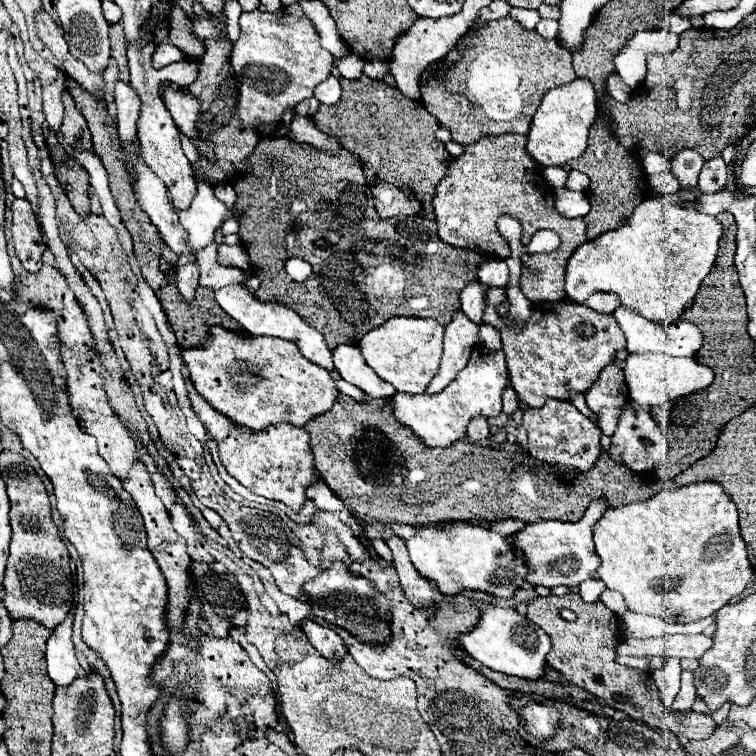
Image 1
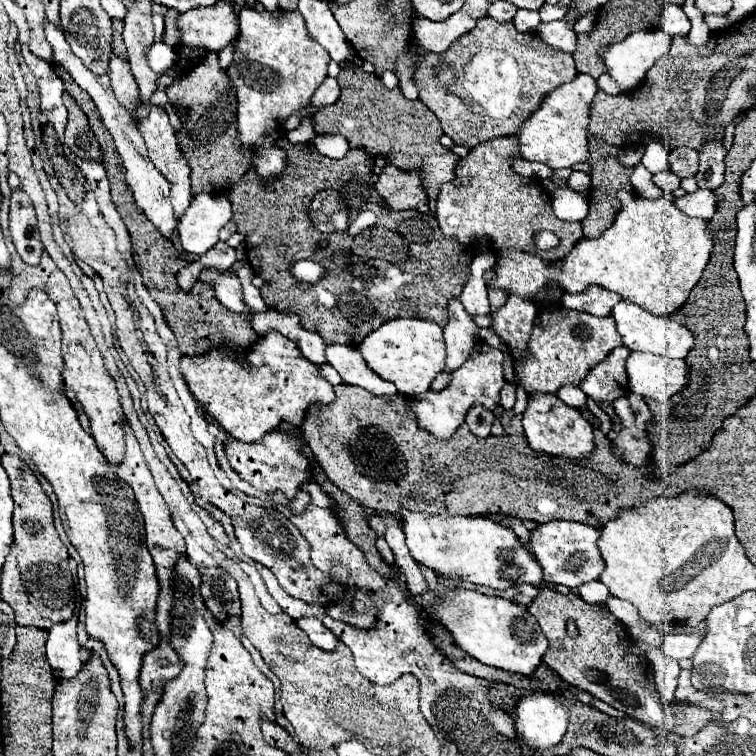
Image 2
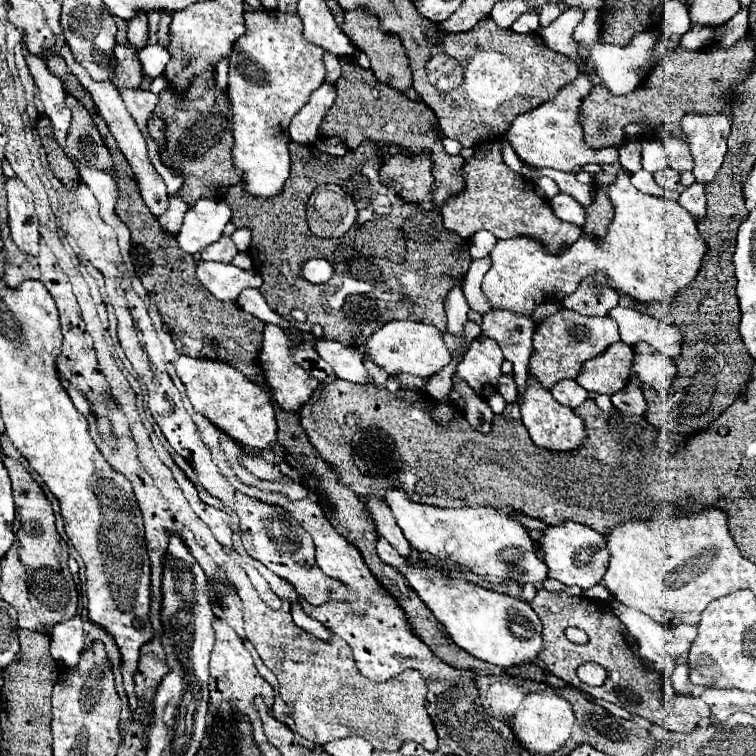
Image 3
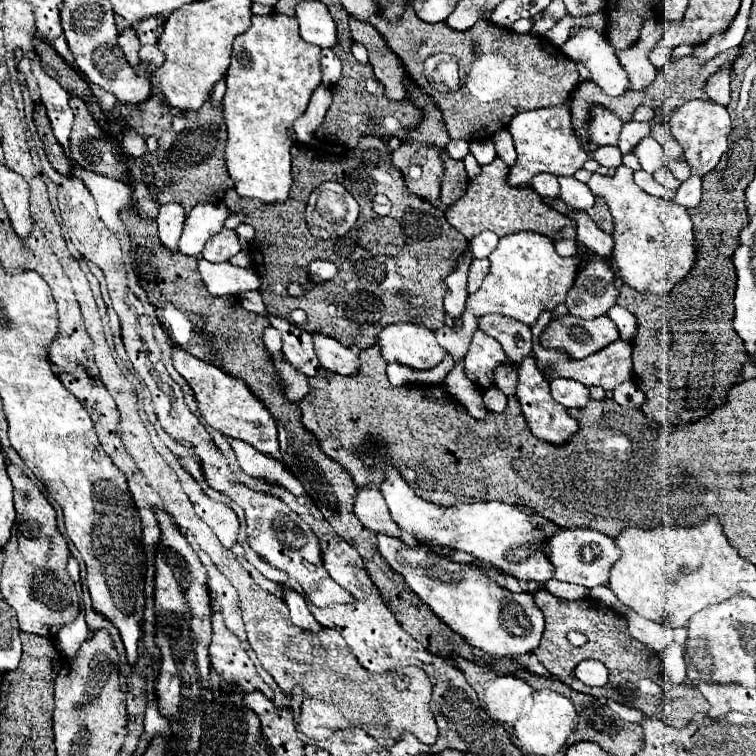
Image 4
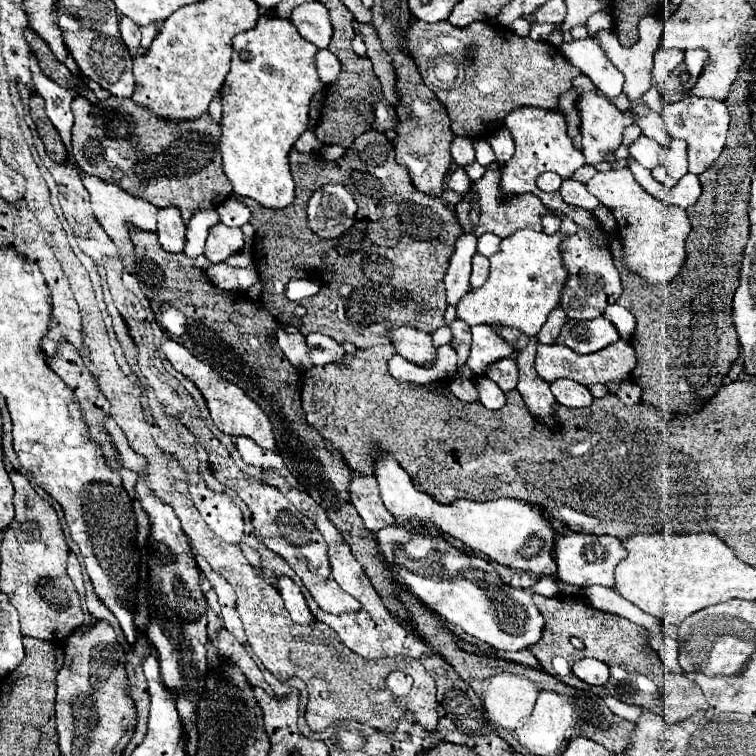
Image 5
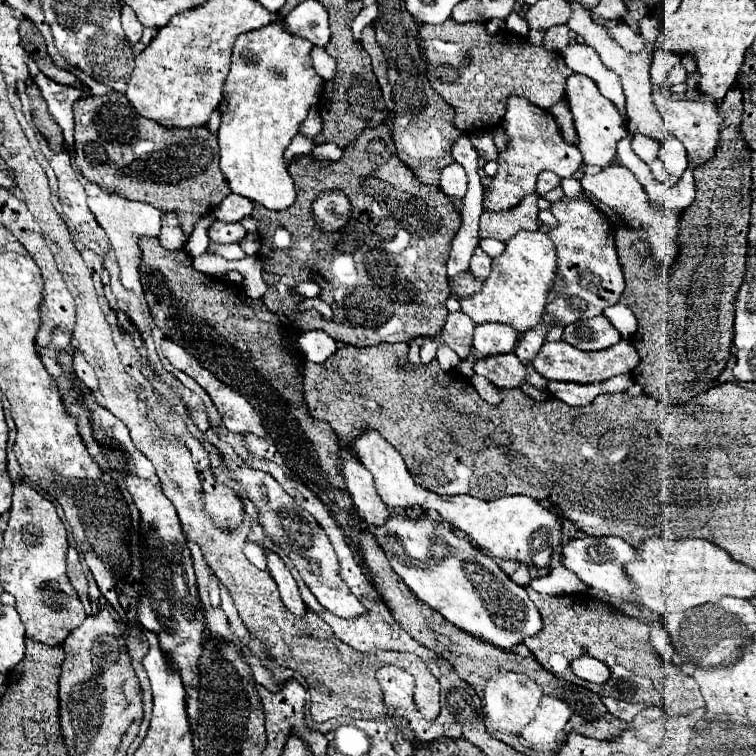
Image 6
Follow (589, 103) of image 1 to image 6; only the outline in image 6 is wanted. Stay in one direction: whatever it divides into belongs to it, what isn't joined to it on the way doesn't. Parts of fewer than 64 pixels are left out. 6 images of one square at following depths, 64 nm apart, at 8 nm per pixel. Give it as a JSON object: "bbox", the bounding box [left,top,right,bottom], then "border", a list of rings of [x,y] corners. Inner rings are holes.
{"bbox":[484,96,582,212],"border":[[[510,96],[506,100],[506,114],[502,126],[508,136],[508,146],[498,154],[498,172],[490,178],[490,188],[484,192],[484,210],[506,212],[520,204],[520,200],[536,190],[536,178],[544,170],[554,170],[560,178],[570,178],[582,164],[580,150],[566,144],[548,110],[532,106],[532,102]]]}

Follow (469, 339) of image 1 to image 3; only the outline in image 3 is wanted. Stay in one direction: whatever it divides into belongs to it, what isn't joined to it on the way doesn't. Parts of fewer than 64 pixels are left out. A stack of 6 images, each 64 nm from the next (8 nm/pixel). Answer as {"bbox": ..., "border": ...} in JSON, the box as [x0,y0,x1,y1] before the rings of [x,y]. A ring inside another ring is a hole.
{"bbox":[444,280,470,334],"border":[[[456,280],[452,290],[448,292],[444,308],[446,308],[446,316],[448,316],[448,332],[450,334],[462,334],[462,326],[468,320],[468,310],[470,308],[468,308],[468,302],[464,300],[460,280]]]}

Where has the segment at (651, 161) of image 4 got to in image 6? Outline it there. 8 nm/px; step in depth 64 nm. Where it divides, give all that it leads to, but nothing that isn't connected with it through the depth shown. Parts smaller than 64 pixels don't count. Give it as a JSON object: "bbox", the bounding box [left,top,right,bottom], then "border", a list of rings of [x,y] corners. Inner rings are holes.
{"bbox":[632,134,660,164],"border":[[[634,134],[634,138],[632,138],[632,150],[648,164],[650,160],[654,160],[658,156],[660,142],[654,140],[654,138],[646,138],[642,134]]]}

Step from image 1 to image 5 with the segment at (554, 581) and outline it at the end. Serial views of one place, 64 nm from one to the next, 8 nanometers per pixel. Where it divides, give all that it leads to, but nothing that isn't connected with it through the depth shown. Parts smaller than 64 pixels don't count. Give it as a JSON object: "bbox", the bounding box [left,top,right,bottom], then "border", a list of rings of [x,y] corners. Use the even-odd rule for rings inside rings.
{"bbox":[554,534,628,588],"border":[[[592,534],[562,536],[560,540],[556,540],[554,554],[556,554],[560,580],[582,588],[594,584],[614,588],[614,568],[624,556],[628,556],[628,552],[624,552],[624,546],[616,536],[592,536]]]}

